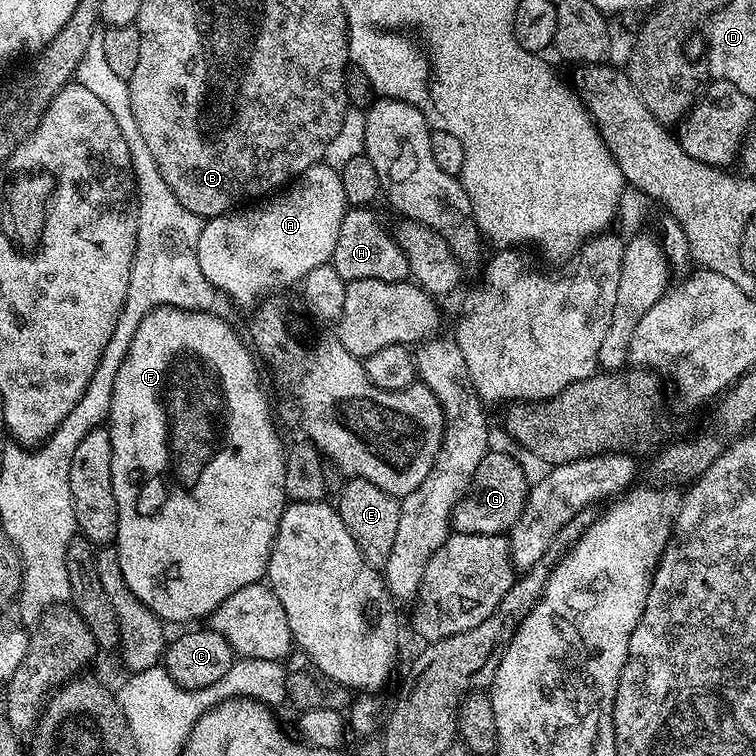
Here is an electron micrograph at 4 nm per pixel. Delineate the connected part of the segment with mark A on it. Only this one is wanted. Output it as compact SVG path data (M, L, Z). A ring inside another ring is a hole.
M323 162L310 166L283 190L251 206L205 219L198 240L202 274L225 297L236 300L252 300L267 288L299 285L314 266L331 261L338 242L338 226L342 226L348 207L339 171Z

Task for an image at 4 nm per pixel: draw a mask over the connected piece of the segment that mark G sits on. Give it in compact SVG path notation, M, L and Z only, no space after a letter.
M490 450L478 462L478 470L474 470L474 478L468 489L457 500L450 528L452 532L462 534L490 534L499 536L512 531L524 509L528 497L530 479L524 473L524 468L512 456L504 452Z

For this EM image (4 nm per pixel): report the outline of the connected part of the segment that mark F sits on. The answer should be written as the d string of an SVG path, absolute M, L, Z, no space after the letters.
M173 306L155 308L153 312L145 314L138 326L138 330L134 330L134 338L130 342L130 346L124 355L122 366L118 366L118 374L114 378L114 394L110 398L110 410L108 411L106 421L106 427L110 434L110 446L112 447L110 474L114 482L114 502L118 506L118 530L116 531L114 547L117 550L126 584L128 584L130 590L138 596L141 602L163 622L169 622L169 620L196 620L199 616L204 616L204 618L211 617L212 611L222 602L226 602L226 598L230 598L230 594L242 590L242 586L261 583L268 571L268 560L272 556L272 544L276 541L276 531L286 507L286 497L284 494L284 454L286 448L283 443L280 445L280 436L276 433L275 422L272 421L272 408L268 405L268 396L264 393L263 386L260 385L260 372L256 369L256 366L258 367L257 361L254 359L249 345L244 340L243 342L240 341L239 334L220 317L220 314L197 312L191 308L175 308Z

